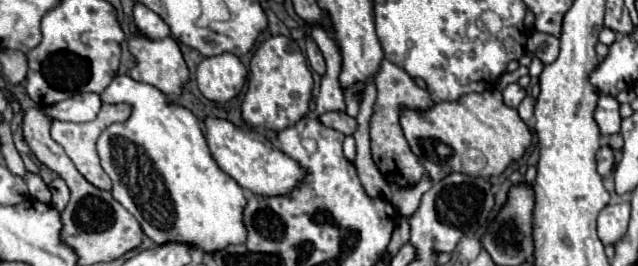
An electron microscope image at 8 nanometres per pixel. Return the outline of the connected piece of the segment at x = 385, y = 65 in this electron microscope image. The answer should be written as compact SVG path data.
M382 59L380 69L376 73L376 87L378 87L378 99L374 105L374 113L370 119L370 141L372 141L372 157L376 167L382 171L382 175L388 181L394 181L398 185L414 185L422 179L422 167L420 163L416 163L416 157L412 155L412 151L408 151L408 143L400 131L400 123L398 123L398 109L400 105L406 105L410 109L424 109L432 105L432 99L428 95L426 89L418 87L416 81L398 65L394 65L388 59Z

